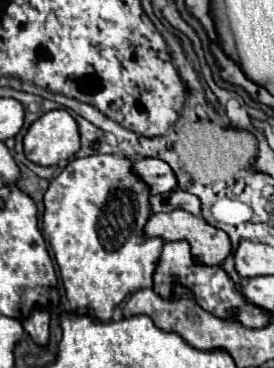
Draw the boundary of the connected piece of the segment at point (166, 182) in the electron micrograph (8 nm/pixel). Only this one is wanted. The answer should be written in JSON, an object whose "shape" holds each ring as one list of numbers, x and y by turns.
{"shape":[[140,159,134,163,134,171,138,173,138,177,150,185,152,195,158,193,170,193,174,189,178,189,178,181,174,171,170,169,168,163,160,161,160,159]]}

